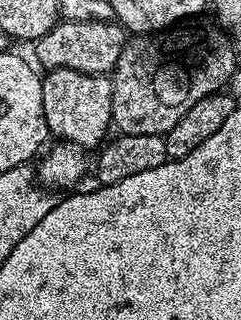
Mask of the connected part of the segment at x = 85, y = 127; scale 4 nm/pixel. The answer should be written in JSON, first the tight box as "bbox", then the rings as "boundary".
{"bbox":[42,69,114,149],"boundary":[[[76,69],[46,71],[42,75],[42,96],[46,129],[55,140],[94,149],[111,134],[114,118],[110,75],[89,75]]]}

